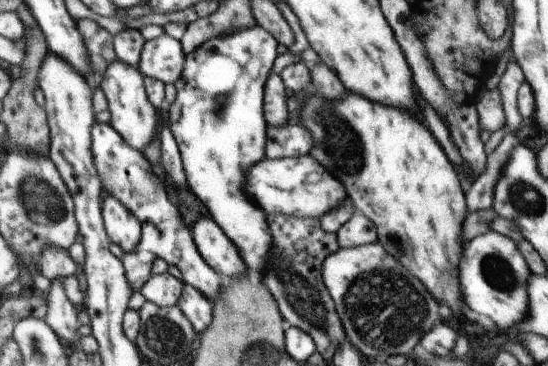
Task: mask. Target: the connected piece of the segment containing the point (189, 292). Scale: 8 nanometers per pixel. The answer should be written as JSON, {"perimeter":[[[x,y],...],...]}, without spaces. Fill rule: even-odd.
{"perimeter":[[[190,284],[185,285],[185,291],[178,306],[190,319],[190,323],[197,333],[204,331],[210,325],[213,316],[213,303],[208,297],[204,297],[196,287],[192,287]]]}

